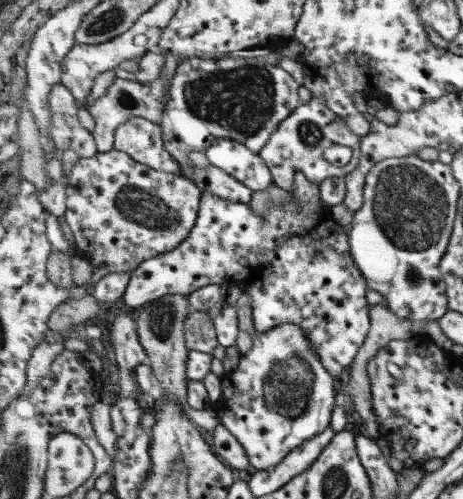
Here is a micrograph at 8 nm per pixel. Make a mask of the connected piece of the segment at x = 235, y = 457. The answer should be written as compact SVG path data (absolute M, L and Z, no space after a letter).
M218 423L210 435L213 450L225 463L244 473L244 468L251 465L242 443L224 426Z

